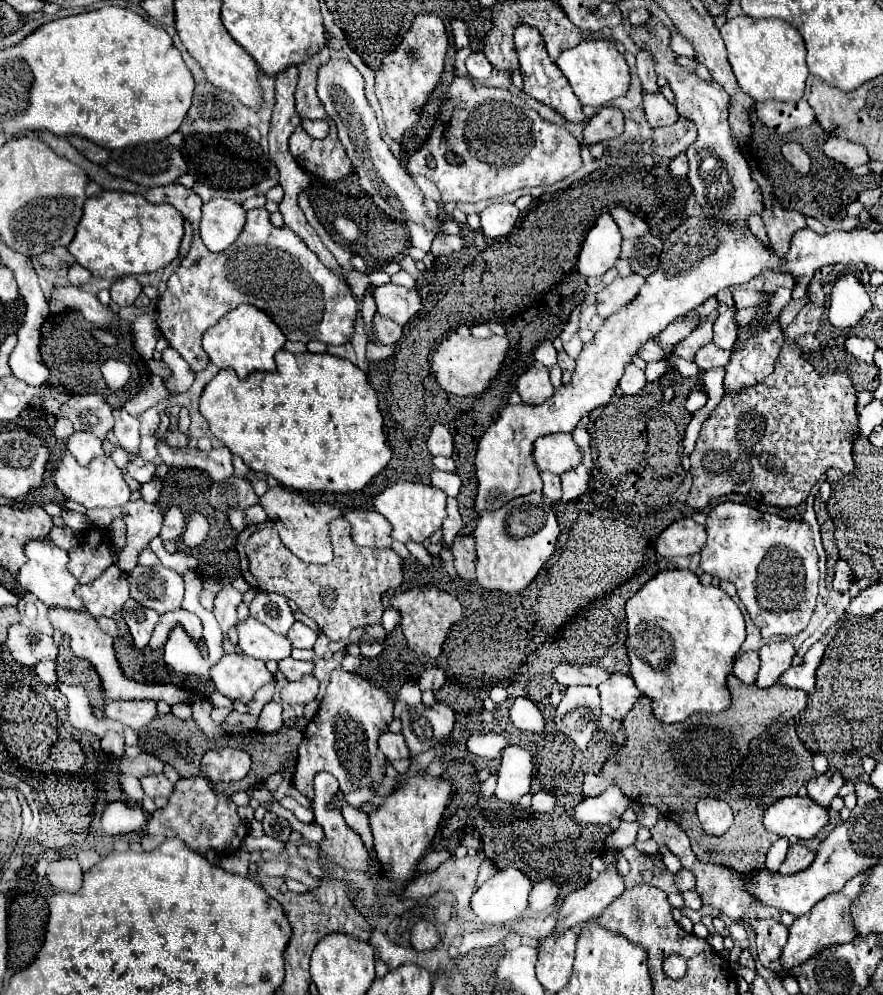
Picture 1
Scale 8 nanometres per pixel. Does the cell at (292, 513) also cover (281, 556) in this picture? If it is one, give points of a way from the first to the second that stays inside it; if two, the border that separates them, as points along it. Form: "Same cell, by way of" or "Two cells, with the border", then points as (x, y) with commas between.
Two cells, with the border (268, 520), (274, 523), (280, 540), (290, 552), (293, 552), (304, 562), (320, 565)

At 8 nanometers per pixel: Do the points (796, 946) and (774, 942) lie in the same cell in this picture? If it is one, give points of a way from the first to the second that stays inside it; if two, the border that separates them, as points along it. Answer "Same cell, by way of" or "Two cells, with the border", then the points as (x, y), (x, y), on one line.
Two cells, with the border (780, 974), (782, 973), (783, 969), (780, 958), (782, 950), (784, 949), (784, 946), (786, 945), (789, 936), (789, 928)

